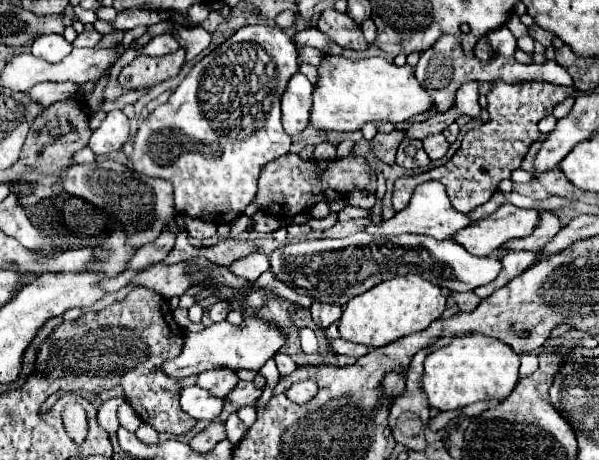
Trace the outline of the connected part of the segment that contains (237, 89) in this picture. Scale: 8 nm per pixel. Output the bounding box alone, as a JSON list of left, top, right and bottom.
[130,28,298,224]

